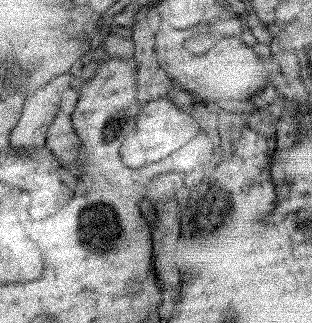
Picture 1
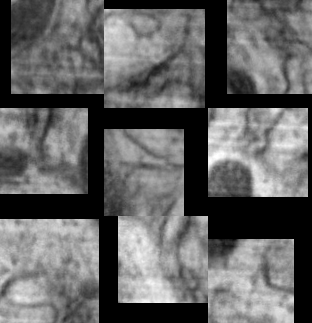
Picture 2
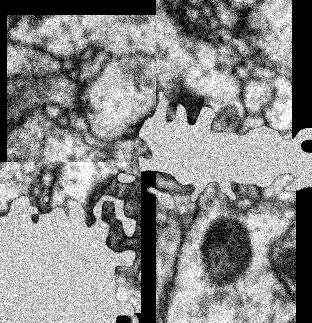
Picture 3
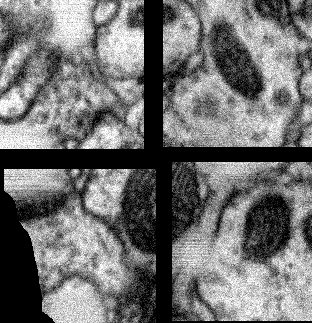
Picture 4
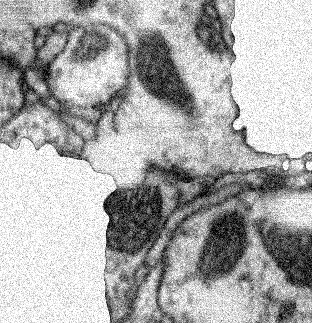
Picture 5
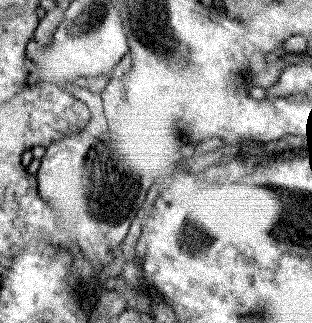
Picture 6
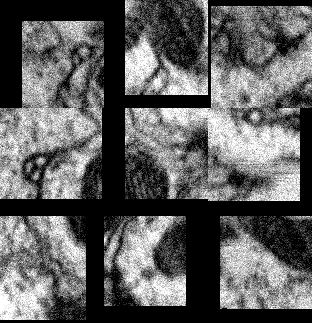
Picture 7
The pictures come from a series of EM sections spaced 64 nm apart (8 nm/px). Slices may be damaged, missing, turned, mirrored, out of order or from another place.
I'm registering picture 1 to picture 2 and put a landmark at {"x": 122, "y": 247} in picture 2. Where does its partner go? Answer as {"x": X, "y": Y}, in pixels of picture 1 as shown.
{"x": 219, "y": 298}

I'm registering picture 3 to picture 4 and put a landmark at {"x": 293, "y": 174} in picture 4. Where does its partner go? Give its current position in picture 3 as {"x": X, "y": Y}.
{"x": 243, "y": 200}

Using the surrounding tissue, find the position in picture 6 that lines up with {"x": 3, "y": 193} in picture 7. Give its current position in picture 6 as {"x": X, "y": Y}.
{"x": 2, "y": 187}

